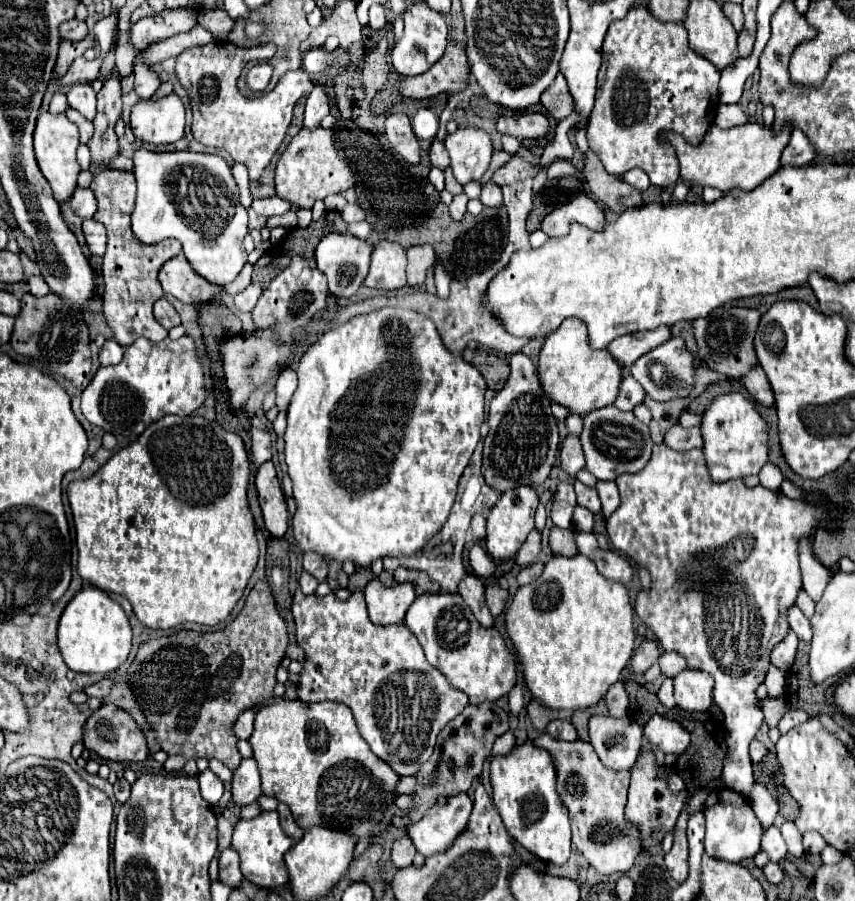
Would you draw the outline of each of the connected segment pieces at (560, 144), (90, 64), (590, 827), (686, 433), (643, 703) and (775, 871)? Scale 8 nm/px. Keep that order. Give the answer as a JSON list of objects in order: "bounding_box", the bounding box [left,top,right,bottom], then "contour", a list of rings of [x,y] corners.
[{"bounding_box":[539,111,578,167],"contour":[[[573,111],[571,115],[558,123],[555,135],[551,142],[545,147],[539,165],[547,167],[556,158],[570,160],[574,154],[574,148],[568,138],[568,132],[573,129],[578,120],[578,113]]]},{"bounding_box":[55,31,119,87],"contour":[[[117,31],[115,43],[111,45],[109,51],[101,51],[93,61],[87,61],[85,57],[77,57],[77,59],[73,61],[73,65],[69,67],[69,71],[67,71],[63,77],[57,77],[55,83],[57,83],[59,87],[61,87],[61,85],[71,87],[71,85],[75,85],[75,83],[91,83],[91,81],[95,81],[97,75],[99,75],[99,69],[101,69],[101,65],[103,65],[103,61],[105,61],[105,57],[107,57],[109,53],[117,51],[117,45],[119,45],[119,31]]]},{"bounding_box":[533,733,641,875],"contour":[[[543,733],[533,741],[535,747],[545,749],[555,763],[557,771],[557,793],[561,803],[569,809],[569,821],[573,831],[573,845],[595,867],[601,875],[625,873],[631,869],[641,843],[637,841],[637,831],[627,829],[623,809],[627,799],[627,771],[609,771],[599,761],[595,749],[587,741],[553,741],[551,735]]]},{"bounding_box":[665,425,701,451],"contour":[[[673,425],[669,431],[665,431],[665,441],[667,447],[675,449],[675,451],[689,451],[695,447],[701,447],[701,433],[699,427],[691,427],[691,429],[683,429],[679,425]]]},{"bounding_box":[625,679,667,727],"contour":[[[625,679],[625,689],[629,693],[629,711],[627,715],[639,723],[641,727],[647,723],[647,719],[651,719],[655,713],[663,713],[667,711],[667,707],[661,705],[661,701],[657,699],[655,693],[647,691],[645,685],[641,683],[635,683],[635,681],[629,681]]]},{"bounding_box":[763,863,783,883],"contour":[[[767,863],[765,867],[763,867],[763,873],[765,873],[765,877],[767,877],[767,881],[769,883],[781,883],[781,879],[783,879],[783,869],[781,869],[781,865],[779,863]]]}]

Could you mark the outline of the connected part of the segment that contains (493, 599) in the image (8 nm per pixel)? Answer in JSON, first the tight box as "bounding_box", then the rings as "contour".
{"bounding_box":[485,585,509,617],"contour":[[[491,585],[485,589],[485,603],[493,617],[497,617],[505,609],[507,599],[509,599],[509,593],[505,589],[501,589],[499,585]]]}

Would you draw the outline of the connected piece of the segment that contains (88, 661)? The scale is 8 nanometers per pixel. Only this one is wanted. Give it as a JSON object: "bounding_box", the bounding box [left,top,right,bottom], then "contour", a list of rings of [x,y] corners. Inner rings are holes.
{"bounding_box":[57,585,131,673],"contour":[[[93,585],[83,587],[67,603],[59,619],[57,639],[63,661],[77,673],[113,673],[131,651],[131,627],[123,607]]]}

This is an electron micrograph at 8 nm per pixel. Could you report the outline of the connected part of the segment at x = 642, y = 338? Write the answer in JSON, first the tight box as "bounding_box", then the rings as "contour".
{"bounding_box":[607,327,671,369],"contour":[[[659,327],[657,331],[621,335],[607,345],[607,351],[623,369],[629,369],[637,357],[641,357],[645,351],[649,351],[649,347],[657,347],[657,343],[663,343],[669,337],[671,337],[669,327]]]}

